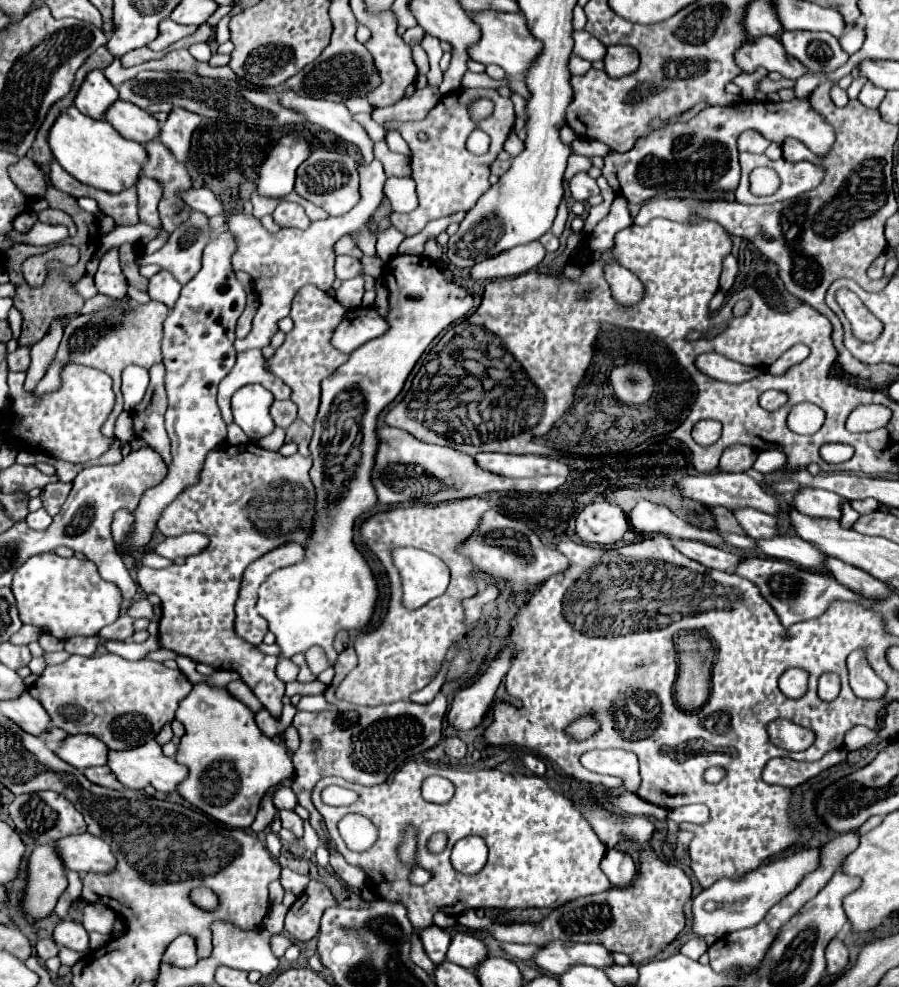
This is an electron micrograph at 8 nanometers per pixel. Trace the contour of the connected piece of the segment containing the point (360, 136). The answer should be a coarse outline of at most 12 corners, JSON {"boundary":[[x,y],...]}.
{"boundary":[[297,97],[281,103],[305,113],[309,123],[357,145],[365,163],[373,141],[345,103]]}

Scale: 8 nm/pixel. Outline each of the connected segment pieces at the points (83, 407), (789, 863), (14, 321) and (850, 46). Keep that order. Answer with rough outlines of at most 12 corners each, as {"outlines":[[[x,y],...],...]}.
{"outlines":[[[67,363],[61,389],[25,391],[9,373],[1,425],[17,451],[87,463],[115,439],[101,425],[113,381]],[[801,849],[693,899],[689,933],[757,925],[817,867]],[[13,307],[8,313],[12,337],[21,333],[21,313]],[[855,24],[839,39],[848,55],[862,47],[865,33]]]}

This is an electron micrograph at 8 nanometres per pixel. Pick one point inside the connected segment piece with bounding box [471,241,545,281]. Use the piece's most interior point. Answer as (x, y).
(513, 262)

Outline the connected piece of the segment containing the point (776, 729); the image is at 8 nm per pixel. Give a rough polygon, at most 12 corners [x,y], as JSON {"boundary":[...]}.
{"boundary":[[785,719],[769,723],[771,741],[789,751],[805,751],[813,731]]}

